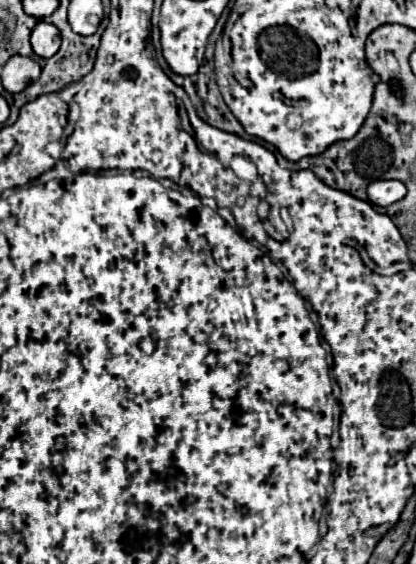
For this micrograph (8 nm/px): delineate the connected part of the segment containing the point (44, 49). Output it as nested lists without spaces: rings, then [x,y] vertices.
[[[43,19],[37,21],[37,25],[33,27],[33,33],[31,33],[31,47],[33,47],[35,55],[49,59],[59,51],[59,45],[61,45],[59,29],[53,23],[47,23]]]

